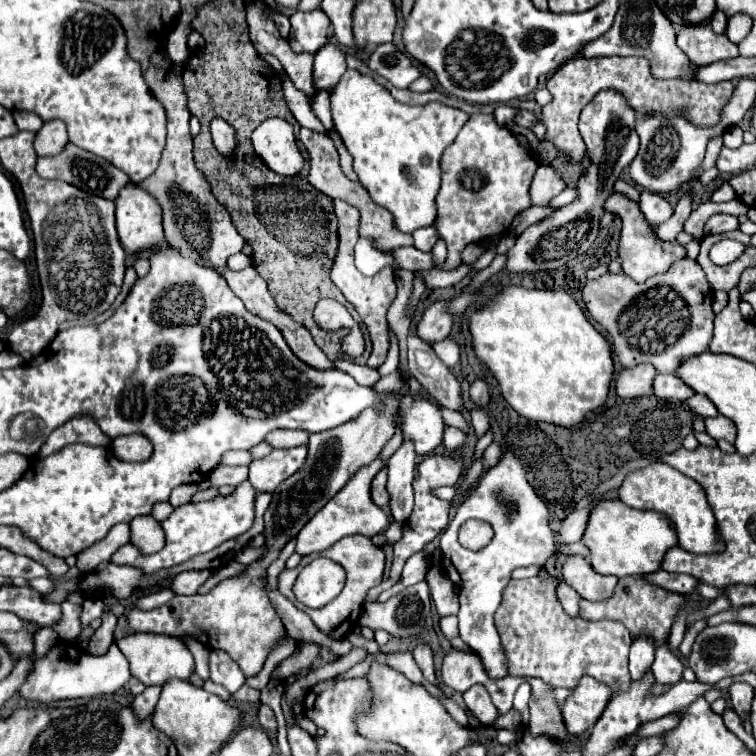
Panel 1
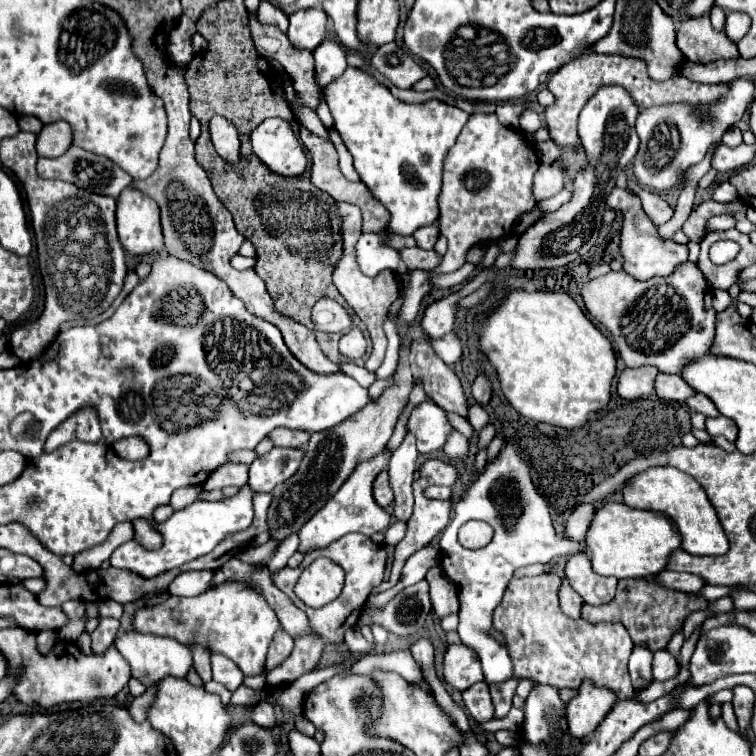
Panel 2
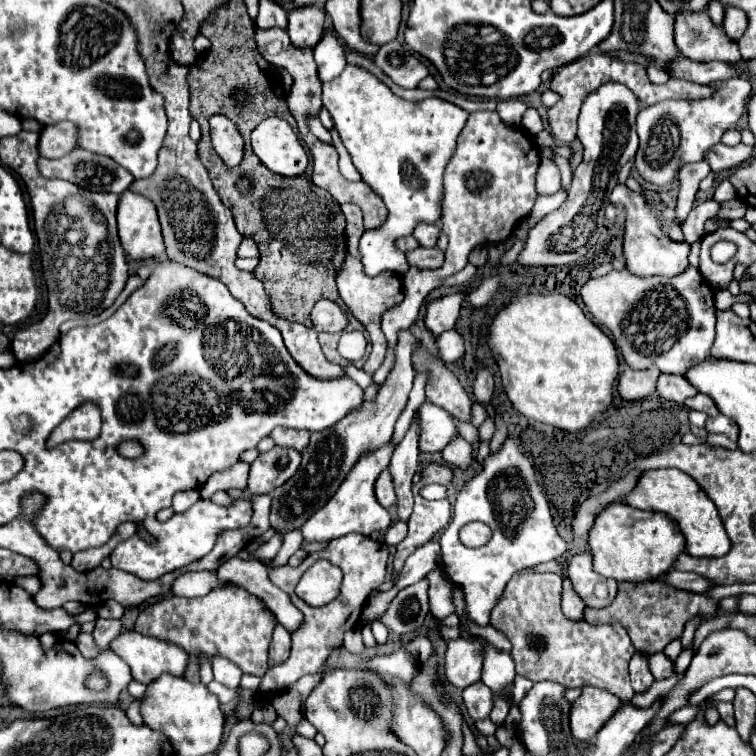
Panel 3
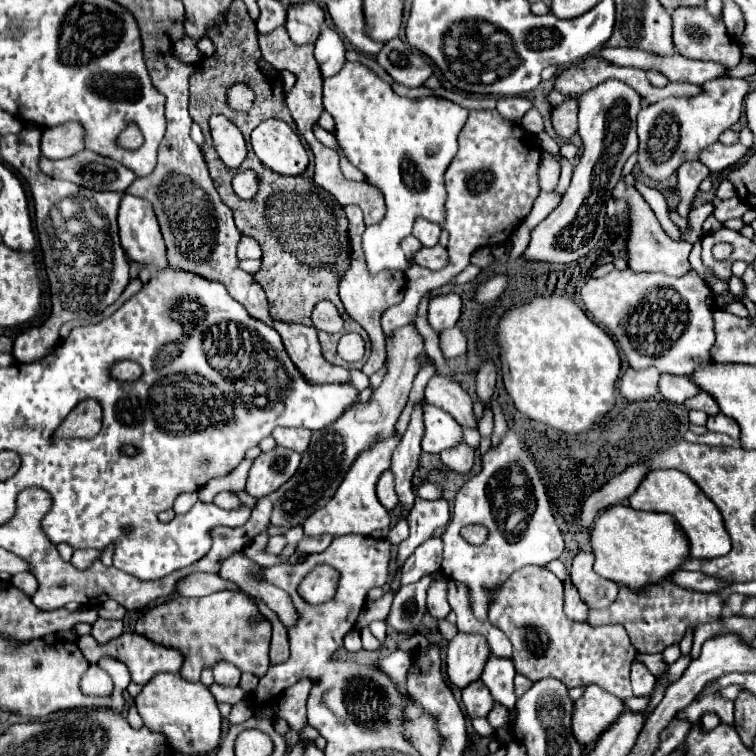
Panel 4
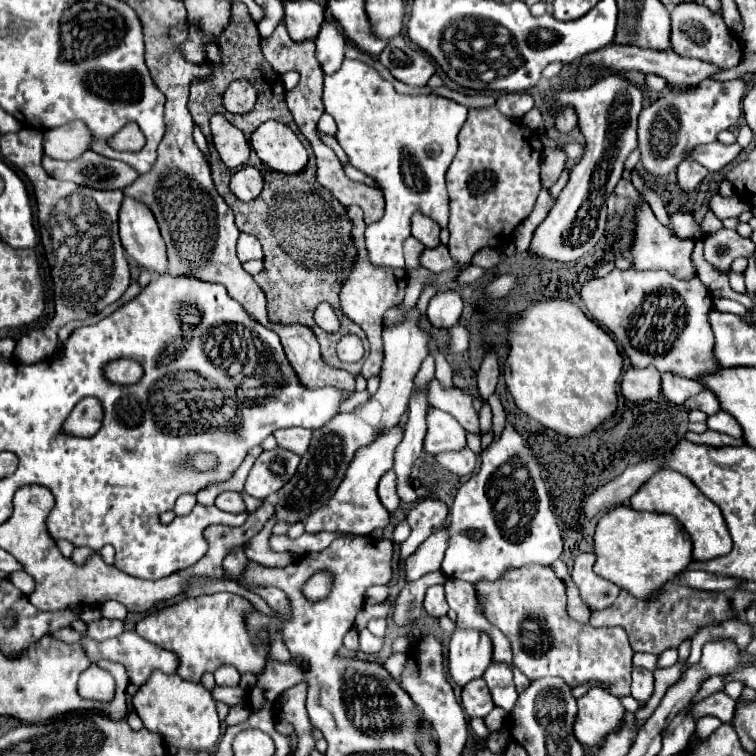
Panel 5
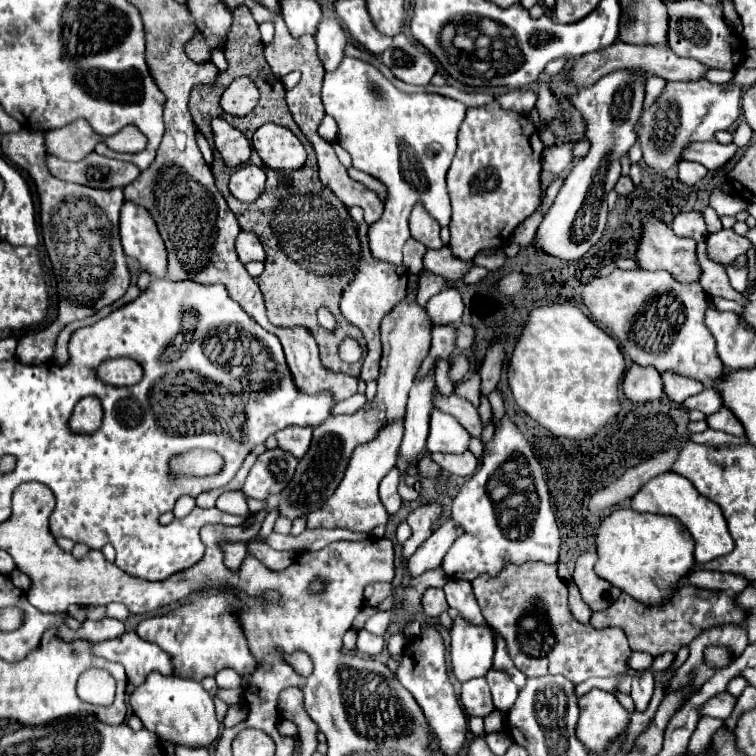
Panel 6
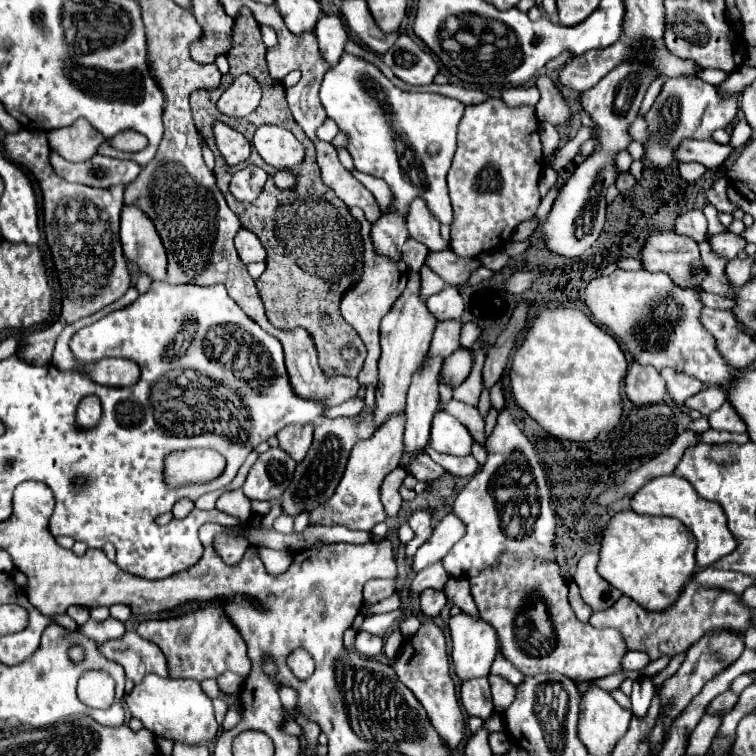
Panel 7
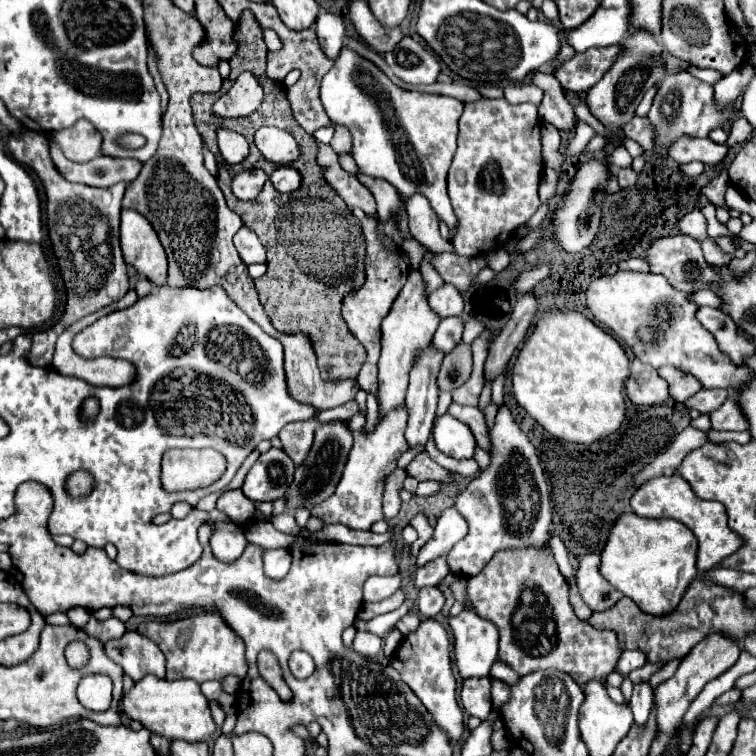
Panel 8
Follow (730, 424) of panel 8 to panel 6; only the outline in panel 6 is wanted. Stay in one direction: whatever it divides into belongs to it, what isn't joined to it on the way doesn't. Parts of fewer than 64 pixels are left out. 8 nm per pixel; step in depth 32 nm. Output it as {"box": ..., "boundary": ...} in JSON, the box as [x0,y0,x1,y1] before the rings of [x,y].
{"box":[708,408,744,436],"boundary":[[[720,408],[720,412],[710,414],[708,416],[708,426],[712,430],[720,430],[720,432],[726,432],[726,434],[732,434],[732,436],[742,436],[744,434],[742,424],[738,422],[738,418],[728,408]]]}

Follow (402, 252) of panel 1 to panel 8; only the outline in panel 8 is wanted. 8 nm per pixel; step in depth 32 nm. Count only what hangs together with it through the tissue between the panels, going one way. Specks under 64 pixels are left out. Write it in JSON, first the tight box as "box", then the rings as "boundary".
{"box":[432,252,486,292],"boundary":[[[442,252],[442,254],[434,254],[432,266],[438,270],[438,274],[444,278],[444,282],[448,282],[464,292],[472,284],[472,278],[486,266],[486,260],[484,260],[484,256],[464,258],[454,252]]]}

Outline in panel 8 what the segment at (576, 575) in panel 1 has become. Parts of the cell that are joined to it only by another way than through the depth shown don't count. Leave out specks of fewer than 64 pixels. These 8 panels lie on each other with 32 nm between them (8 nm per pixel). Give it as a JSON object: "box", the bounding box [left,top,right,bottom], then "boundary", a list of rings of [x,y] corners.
{"box":[576,554,622,612],"boundary":[[[588,554],[580,560],[576,572],[576,584],[580,588],[580,594],[594,612],[612,608],[622,598],[622,594],[608,580],[602,578],[602,574],[598,572],[598,564],[600,564],[600,556]]]}

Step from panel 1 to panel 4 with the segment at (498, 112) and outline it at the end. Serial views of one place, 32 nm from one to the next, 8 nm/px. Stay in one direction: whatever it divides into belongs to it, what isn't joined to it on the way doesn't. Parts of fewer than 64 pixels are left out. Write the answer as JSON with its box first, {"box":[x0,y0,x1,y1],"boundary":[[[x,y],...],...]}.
{"box":[498,96,530,124],"boundary":[[[514,96],[514,98],[498,98],[498,112],[506,116],[508,122],[516,122],[520,124],[522,116],[526,114],[526,110],[530,108],[530,100],[522,98],[522,96]]]}

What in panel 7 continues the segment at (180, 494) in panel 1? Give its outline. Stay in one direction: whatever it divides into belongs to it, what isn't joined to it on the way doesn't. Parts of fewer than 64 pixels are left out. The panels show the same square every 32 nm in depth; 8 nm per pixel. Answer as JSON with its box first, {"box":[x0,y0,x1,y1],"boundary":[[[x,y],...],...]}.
{"box":[172,498,194,518],"boundary":[[[180,498],[180,500],[174,504],[172,514],[174,514],[174,518],[184,518],[192,508],[194,508],[194,502],[192,502],[192,500],[188,500],[188,498]]]}

